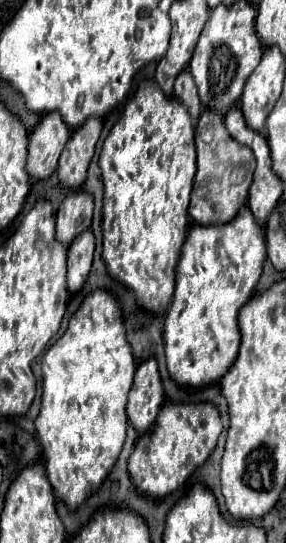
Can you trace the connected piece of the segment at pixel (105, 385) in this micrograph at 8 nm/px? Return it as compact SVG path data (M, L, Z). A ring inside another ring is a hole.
M94 291L84 299L80 309L70 319L68 331L44 353L42 363L42 405L36 417L36 433L46 457L46 477L56 493L56 497L76 511L92 493L100 489L108 477L112 465L116 463L128 429L126 419L126 397L132 387L132 377L136 371L136 359L132 355L130 343L126 341L126 329L120 313L118 301L108 291Z

